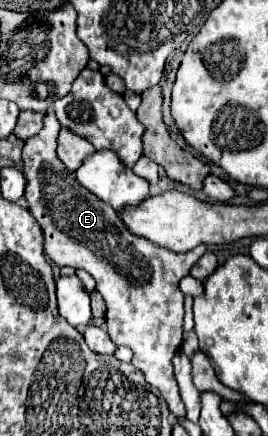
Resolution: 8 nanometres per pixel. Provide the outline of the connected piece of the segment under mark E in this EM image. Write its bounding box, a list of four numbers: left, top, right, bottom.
[23,111,207,417]

